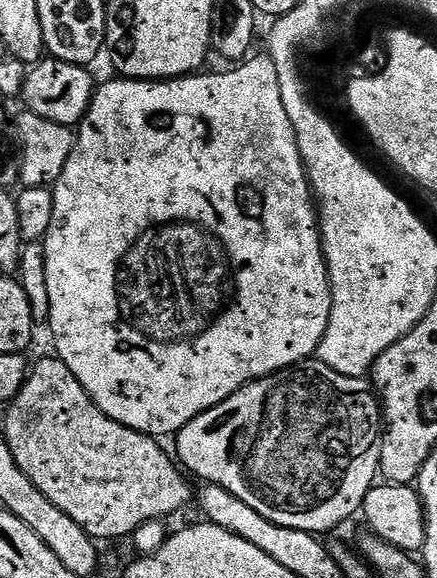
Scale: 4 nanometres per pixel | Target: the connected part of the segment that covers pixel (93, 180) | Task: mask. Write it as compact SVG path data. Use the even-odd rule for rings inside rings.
M250 57L247 64L237 64L226 74L205 74L198 72L186 74L184 78L171 78L168 80L138 80L136 78L123 78L117 76L111 83L98 85L93 91L93 99L89 110L81 125L76 127L73 140L73 151L71 160L67 160L67 168L63 168L63 176L52 187L54 198L54 212L51 217L51 226L43 239L45 248L45 259L47 260L47 296L49 297L49 316L47 327L53 333L53 346L56 357L71 368L71 373L79 384L91 396L91 400L111 420L118 421L129 429L135 429L148 437L165 440L165 437L175 436L195 416L215 408L223 400L227 400L239 388L243 388L249 382L260 378L266 378L274 374L276 370L285 370L288 366L295 366L298 362L312 359L317 353L319 344L323 340L323 332L327 332L327 320L331 316L331 284L329 273L325 263L325 254L321 251L321 232L319 229L319 214L315 209L315 199L311 193L309 175L305 173L305 161L301 159L297 133L291 126L291 120L287 116L287 108L283 108L283 98L279 92L279 76L275 72L275 64L272 57L265 58Z

